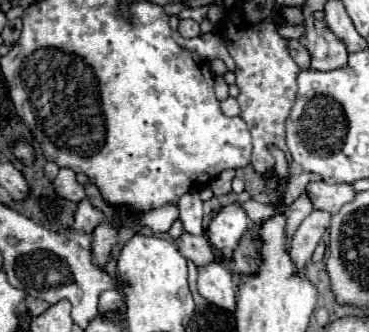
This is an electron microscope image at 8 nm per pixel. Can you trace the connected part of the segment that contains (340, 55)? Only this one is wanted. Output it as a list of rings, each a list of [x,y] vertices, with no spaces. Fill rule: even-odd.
[[[307,17],[307,35],[305,35],[305,47],[311,53],[311,69],[315,71],[329,71],[343,67],[347,63],[347,47],[345,43],[335,37],[335,33],[327,27],[325,21],[319,21],[315,17]]]

